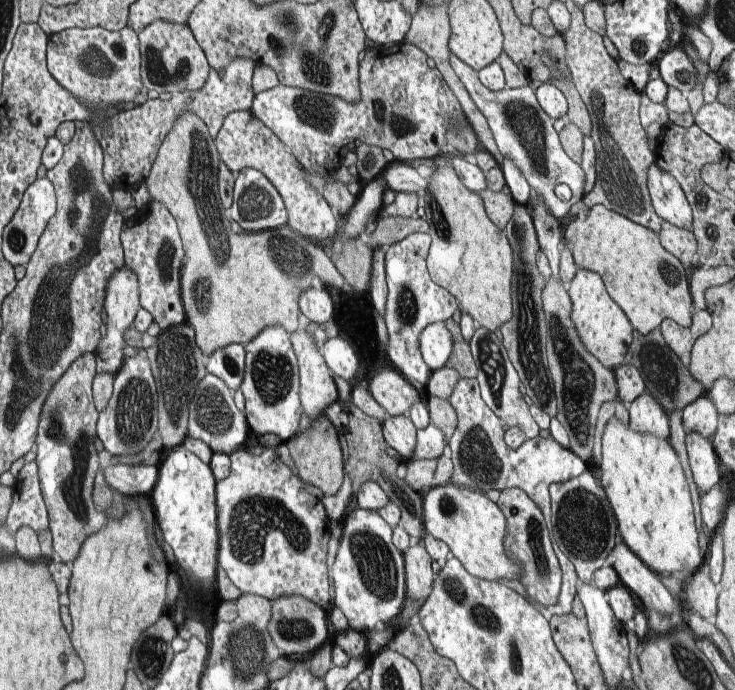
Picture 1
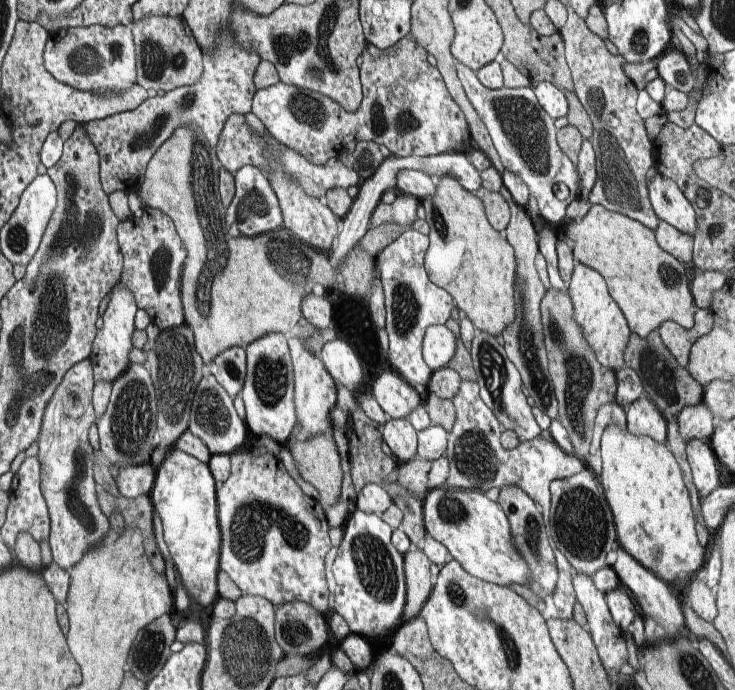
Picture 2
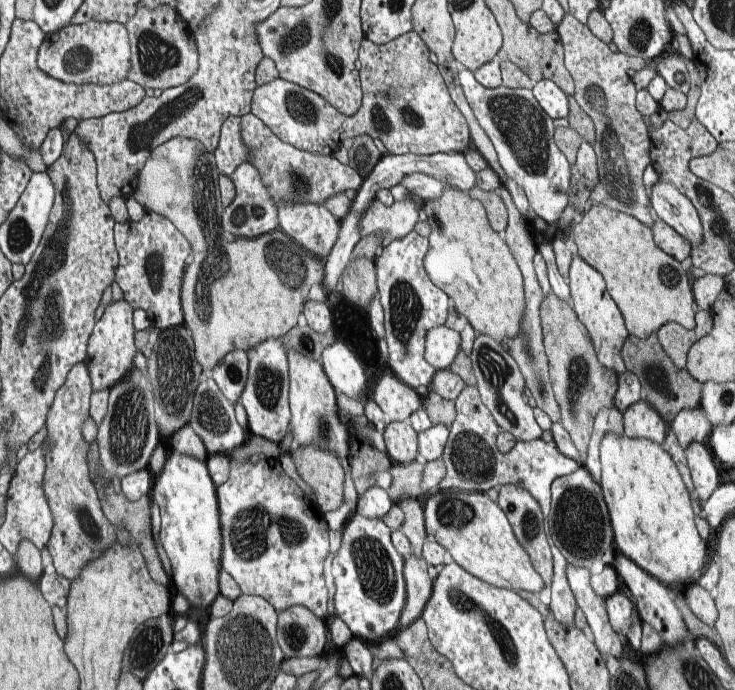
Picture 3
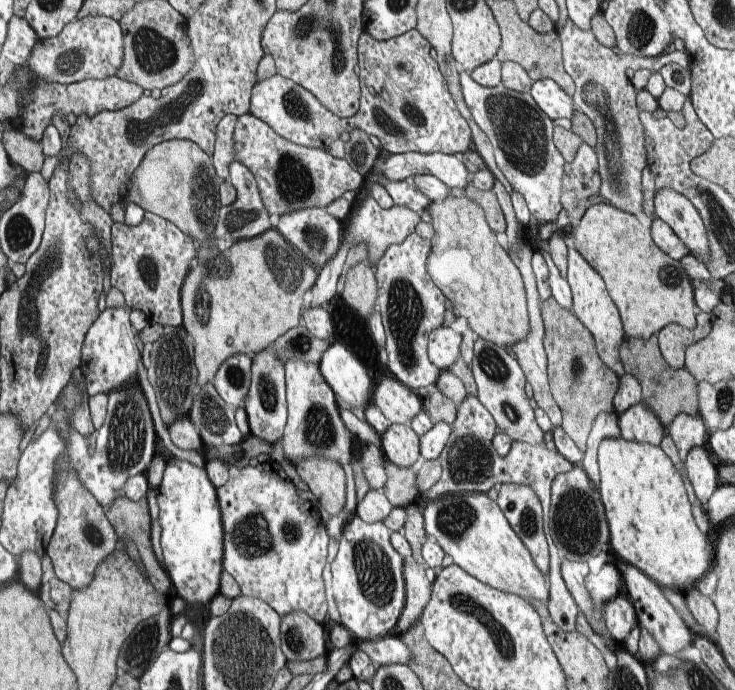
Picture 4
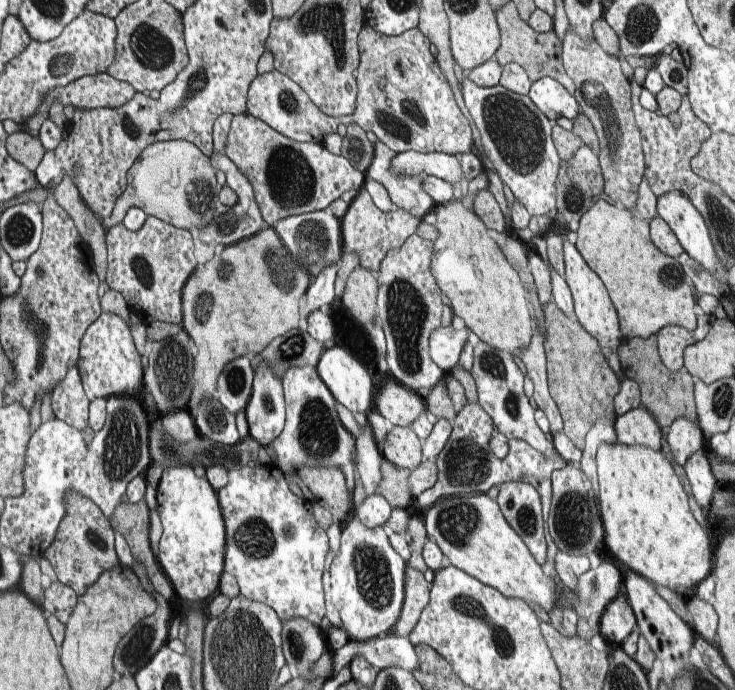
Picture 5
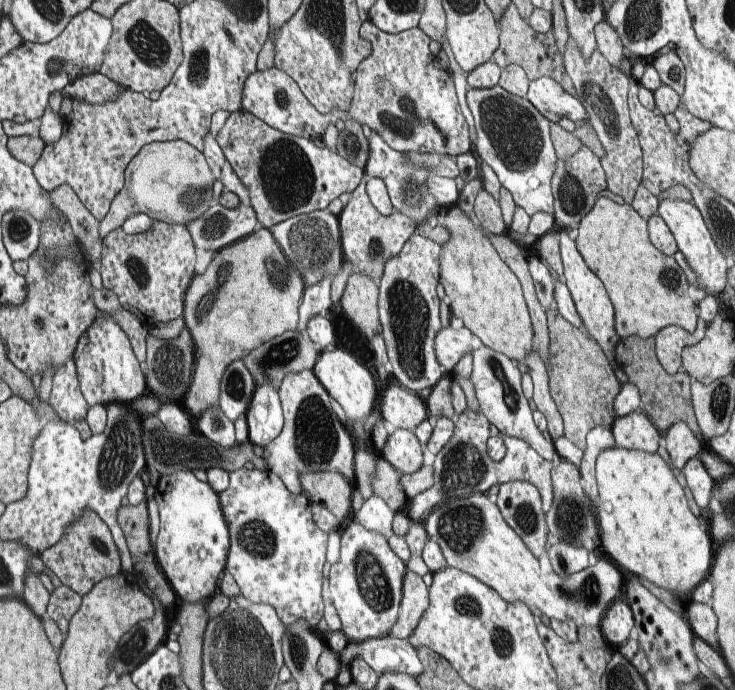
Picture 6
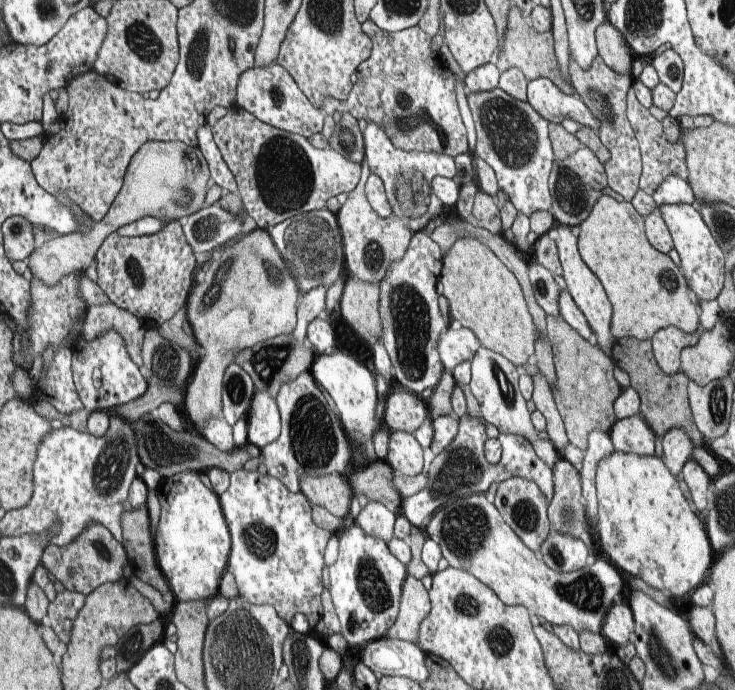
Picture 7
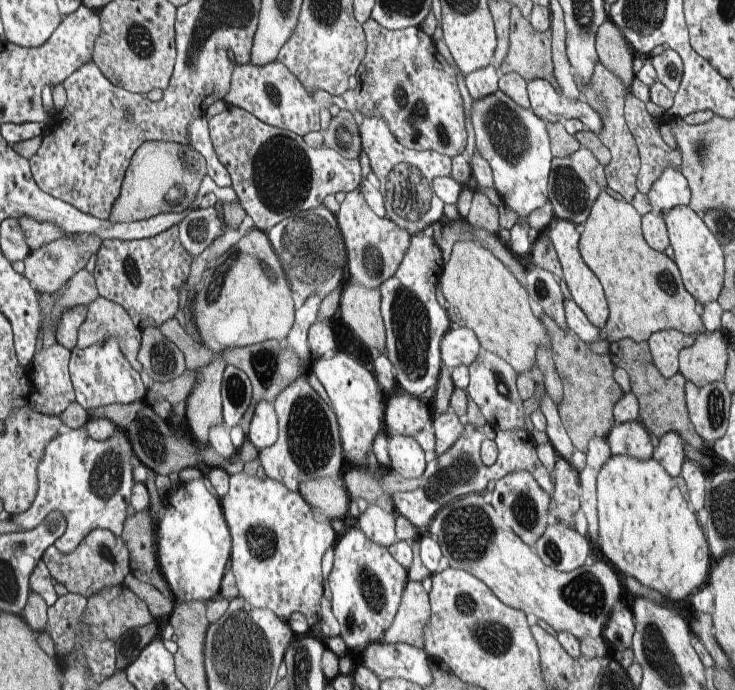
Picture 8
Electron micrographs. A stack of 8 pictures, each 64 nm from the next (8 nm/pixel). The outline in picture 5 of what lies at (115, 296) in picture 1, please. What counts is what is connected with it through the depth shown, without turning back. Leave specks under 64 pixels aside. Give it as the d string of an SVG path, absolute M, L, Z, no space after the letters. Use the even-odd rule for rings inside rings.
M102 312L82 337L80 360L77 362L81 382L89 400L98 397L107 399L110 396L134 396L136 392L143 390L140 358L141 354L134 344L128 323L115 313Z

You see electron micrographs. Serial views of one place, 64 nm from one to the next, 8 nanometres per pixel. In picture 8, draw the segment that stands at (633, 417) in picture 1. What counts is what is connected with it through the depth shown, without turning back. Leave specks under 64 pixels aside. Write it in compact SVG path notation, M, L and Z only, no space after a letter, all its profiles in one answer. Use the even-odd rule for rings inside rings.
M640 421L615 423L606 436L612 455L626 455L638 460L653 458L654 446L652 445L649 431Z

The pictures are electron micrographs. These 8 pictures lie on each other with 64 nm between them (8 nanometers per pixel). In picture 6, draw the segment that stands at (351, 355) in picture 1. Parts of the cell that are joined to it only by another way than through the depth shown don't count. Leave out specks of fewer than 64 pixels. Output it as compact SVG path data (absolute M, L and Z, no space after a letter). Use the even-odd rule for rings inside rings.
M331 347L320 352L312 372L317 376L322 387L341 404L348 423L353 425L356 420L367 419L365 422L368 422L371 427L372 418L377 414L374 411L374 406L376 406L376 398L378 398L378 388L376 388L372 374L362 364L359 364L344 350Z

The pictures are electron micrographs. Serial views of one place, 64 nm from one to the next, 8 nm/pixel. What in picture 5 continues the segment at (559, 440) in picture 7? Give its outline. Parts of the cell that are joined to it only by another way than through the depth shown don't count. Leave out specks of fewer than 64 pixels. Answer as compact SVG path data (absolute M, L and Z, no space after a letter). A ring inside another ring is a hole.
M540 330L534 334L530 345L518 352L518 357L526 367L527 376L534 383L533 398L538 409L542 410L550 421L550 433L555 435L557 432L561 432L564 420L561 418L561 412L558 411L556 402L549 392L549 385L547 384L548 359L545 354L544 337L541 336Z

